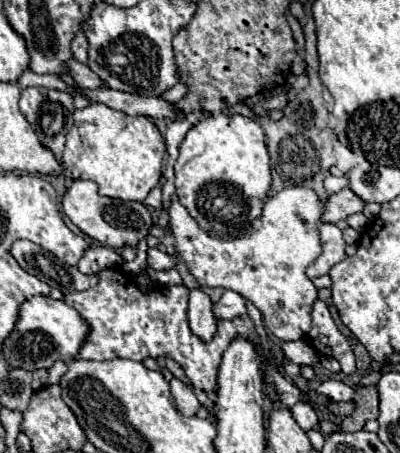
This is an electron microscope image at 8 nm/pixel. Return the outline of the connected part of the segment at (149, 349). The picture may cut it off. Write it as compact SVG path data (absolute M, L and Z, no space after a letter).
M106 268L100 270L100 280L96 286L84 290L84 292L72 292L64 296L64 302L74 306L82 318L90 324L90 334L78 354L78 358L82 360L114 360L114 358L128 358L128 360L136 360L142 362L146 358L158 358L158 356L170 356L174 358L186 372L190 384L206 394L214 394L216 392L216 374L218 374L218 366L220 366L220 358L224 354L224 350L228 348L228 344L234 338L246 338L252 344L254 338L252 334L256 334L254 322L250 318L234 318L234 320L216 320L216 334L210 342L200 340L196 334L192 334L190 326L188 326L188 288L186 286L162 286L154 292L140 292L136 284L132 284L132 278L124 276L118 270Z

